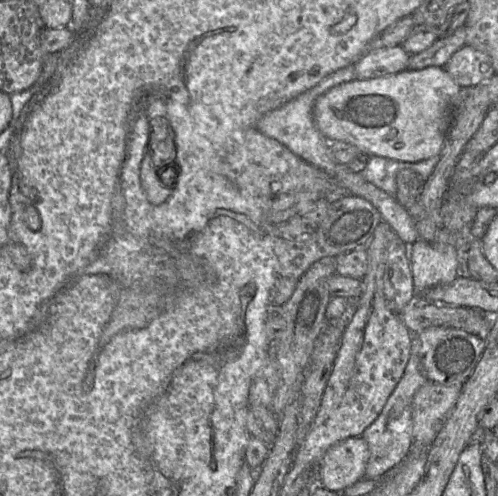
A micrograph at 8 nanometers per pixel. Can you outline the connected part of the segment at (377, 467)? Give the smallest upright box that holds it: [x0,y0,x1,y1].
[360,354,427,478]

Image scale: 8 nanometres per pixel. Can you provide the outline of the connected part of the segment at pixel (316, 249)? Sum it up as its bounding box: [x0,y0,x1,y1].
[275,195,381,280]

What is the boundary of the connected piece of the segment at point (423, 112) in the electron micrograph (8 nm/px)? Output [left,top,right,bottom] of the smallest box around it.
[313,67,462,162]

